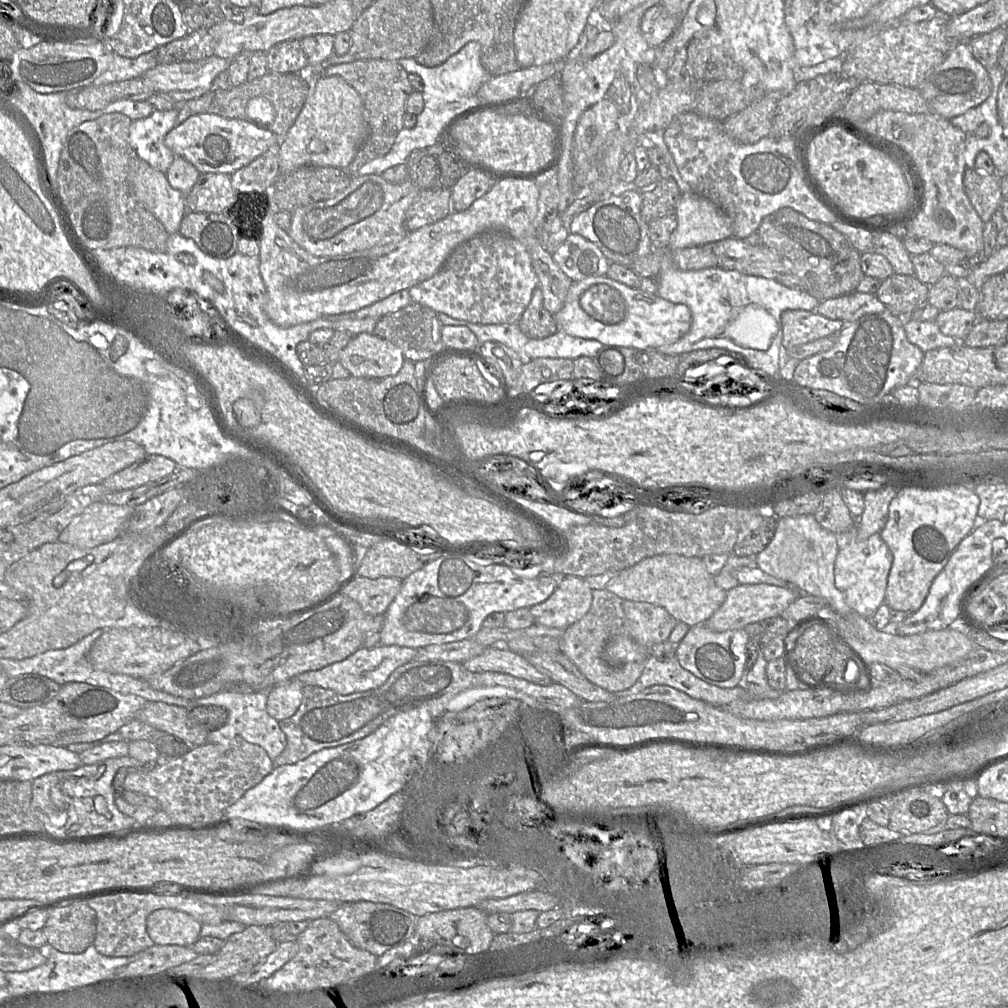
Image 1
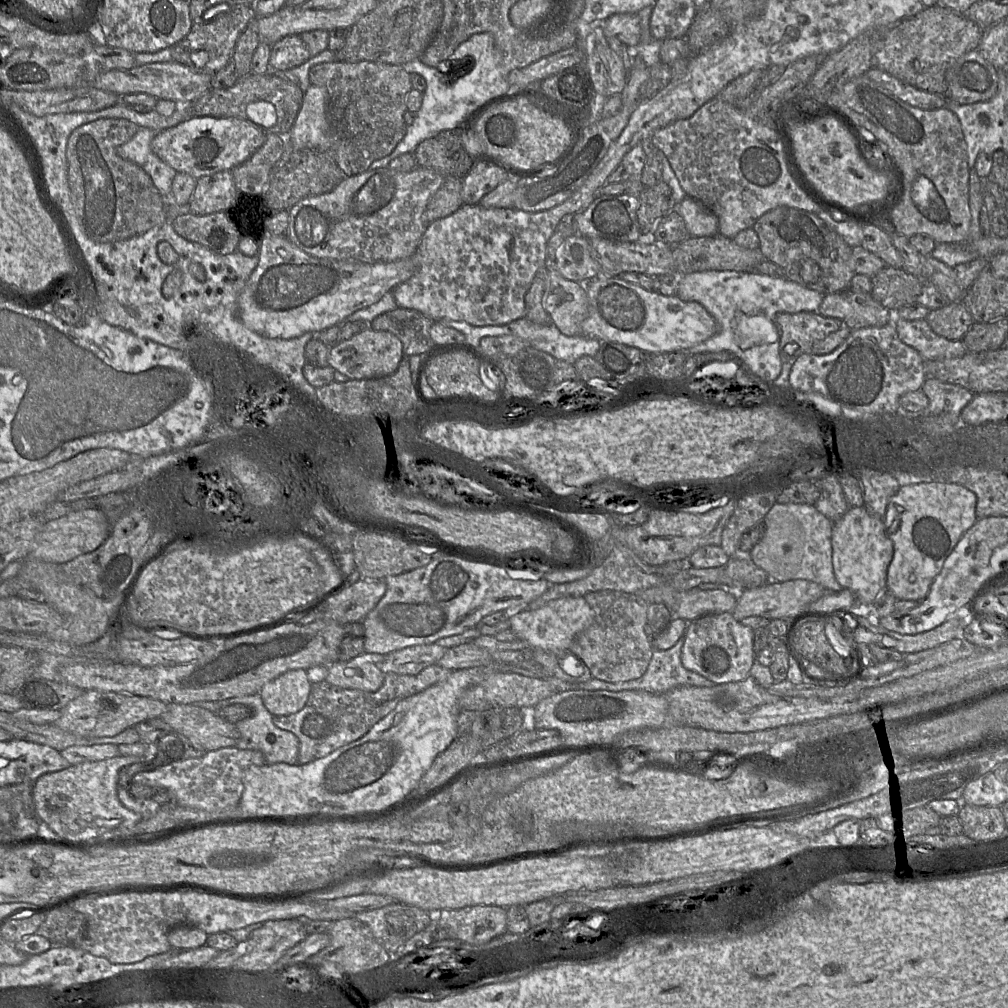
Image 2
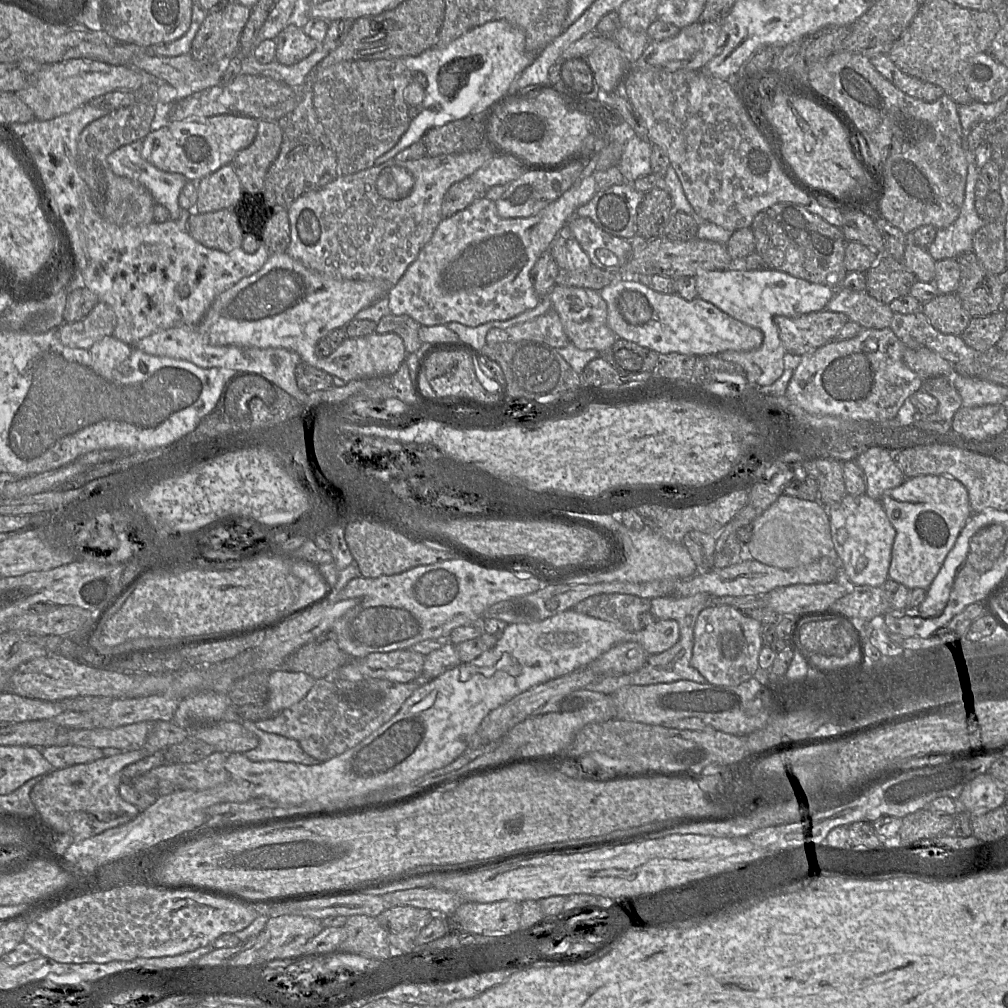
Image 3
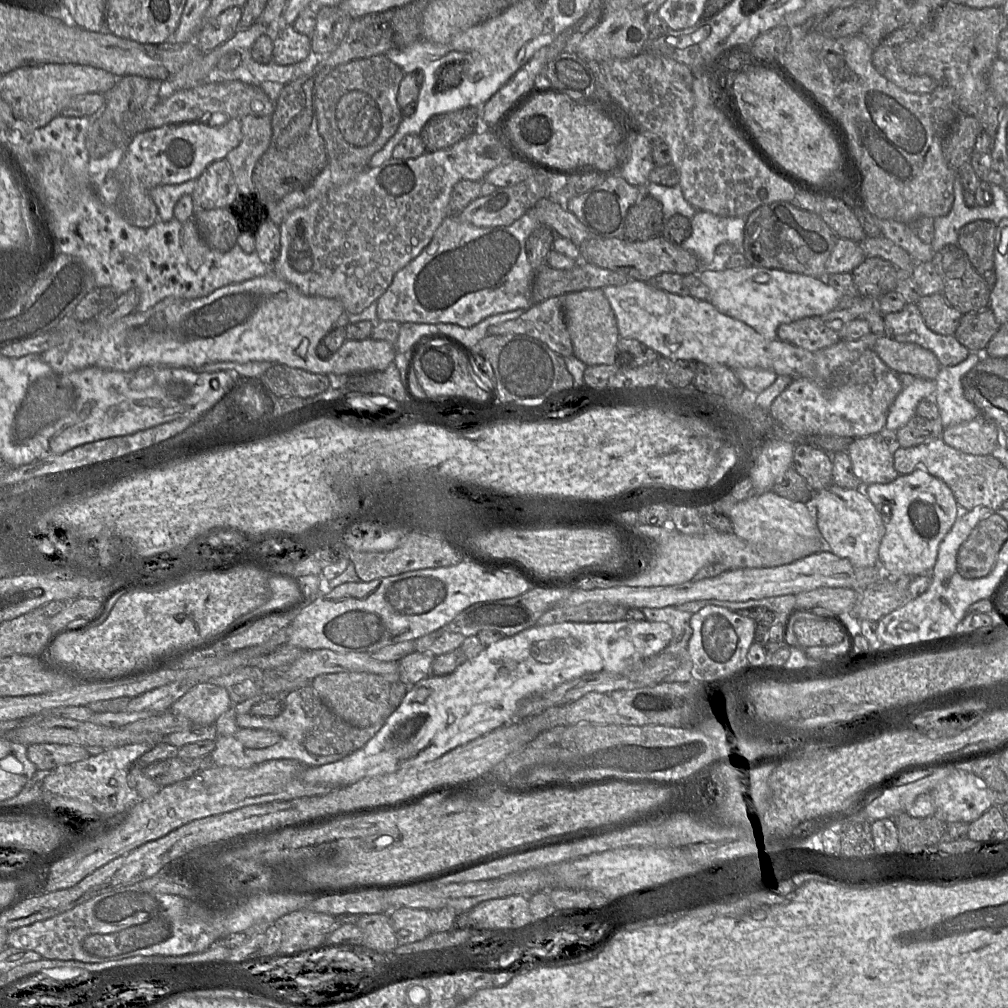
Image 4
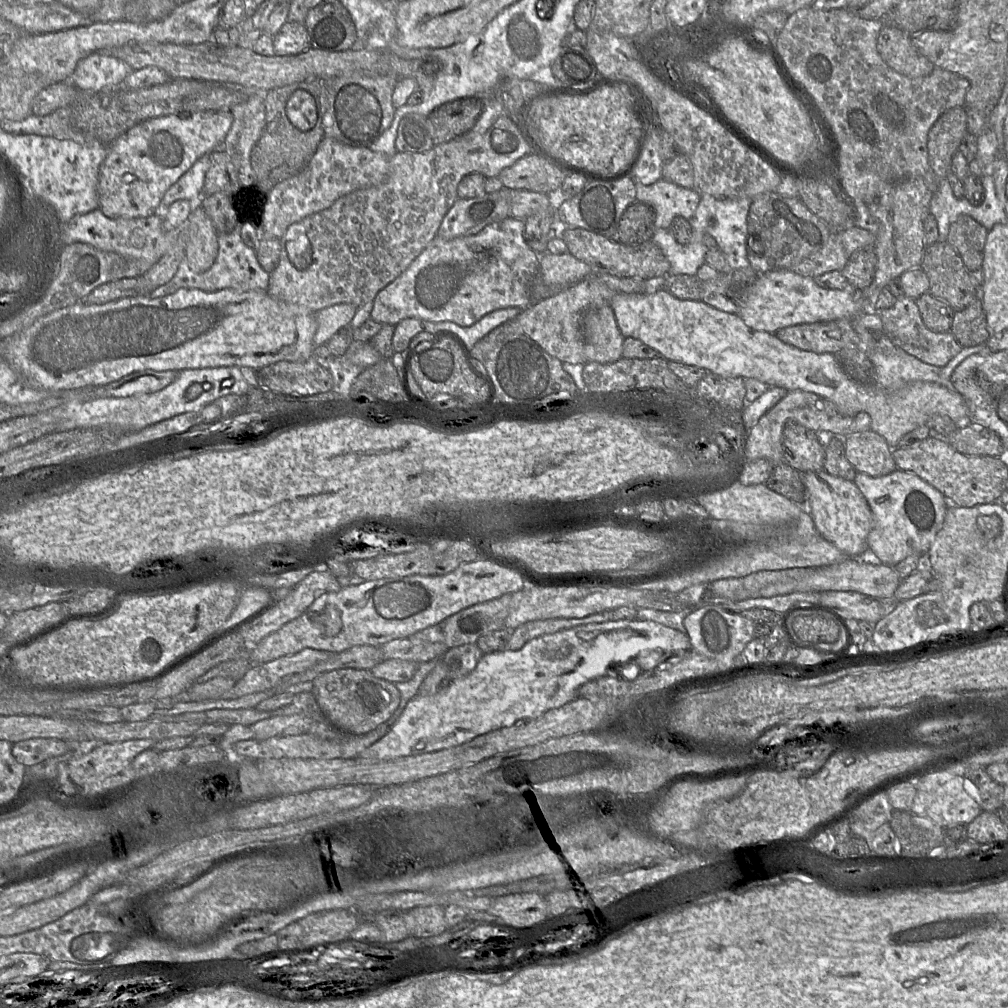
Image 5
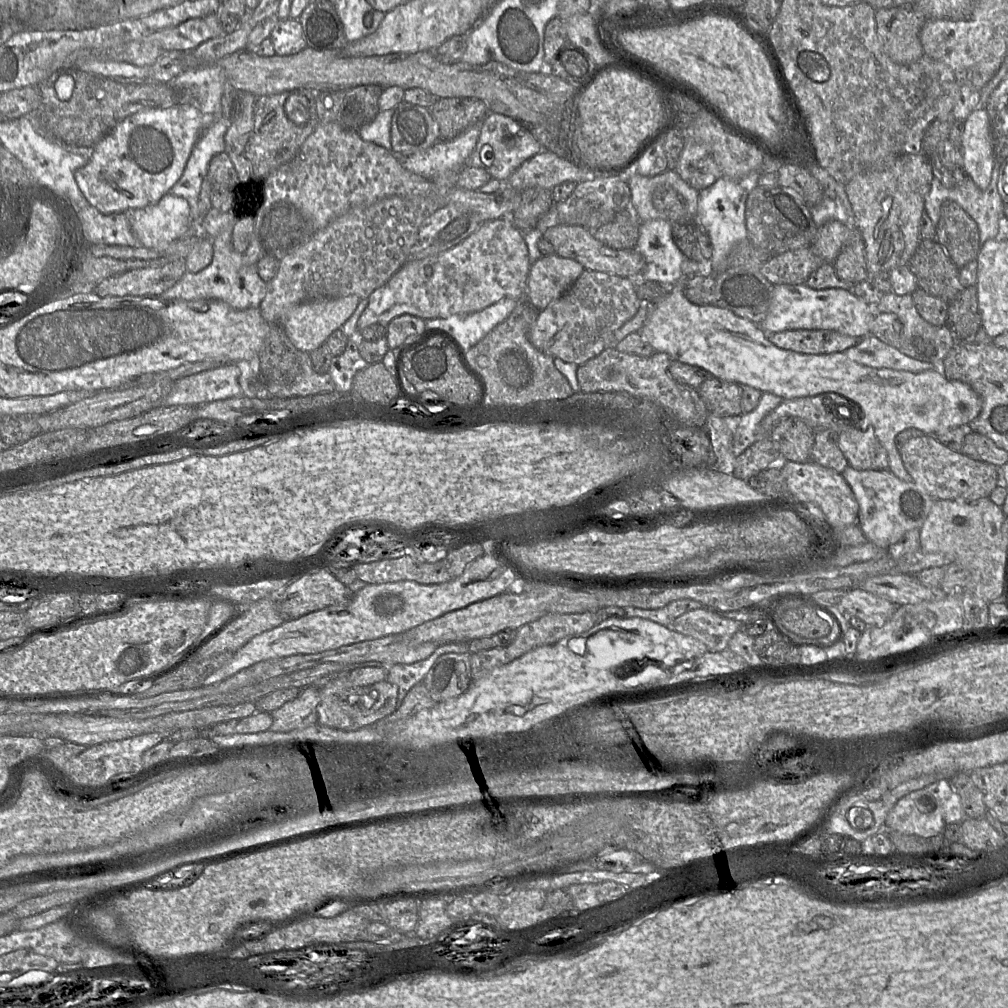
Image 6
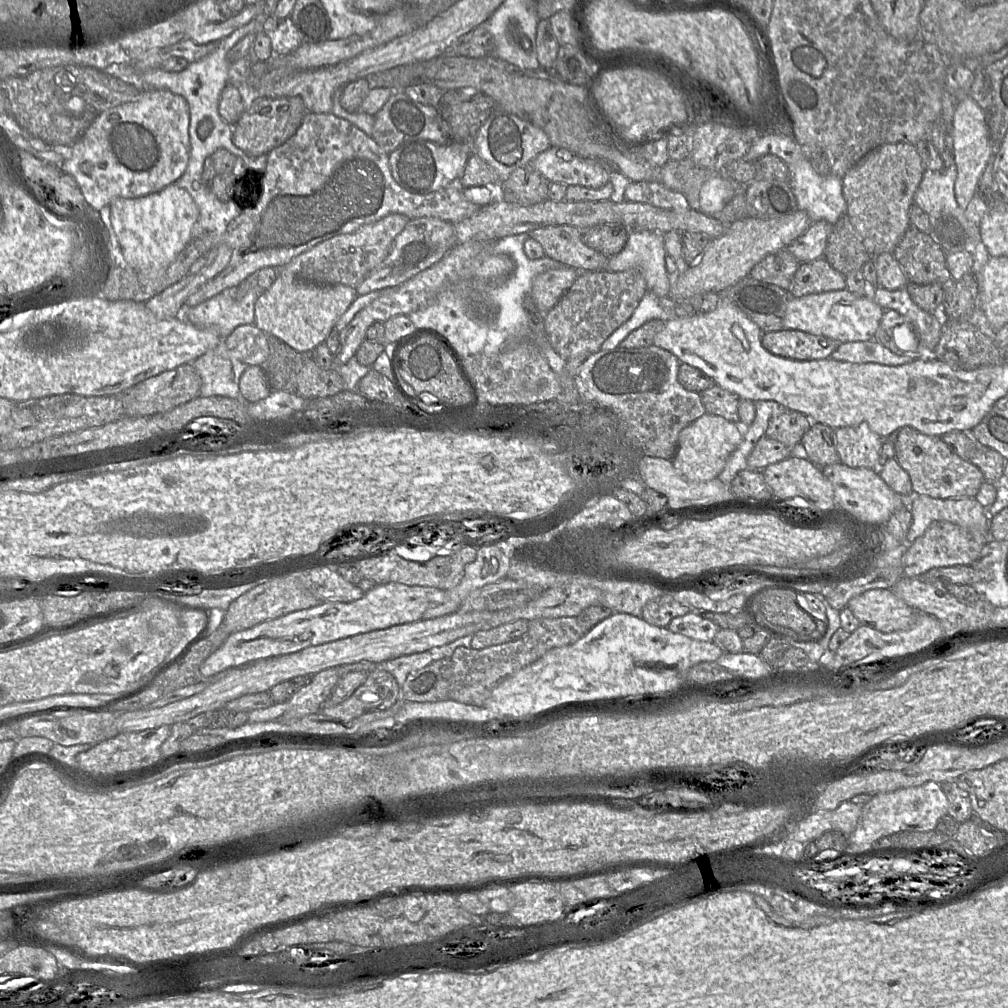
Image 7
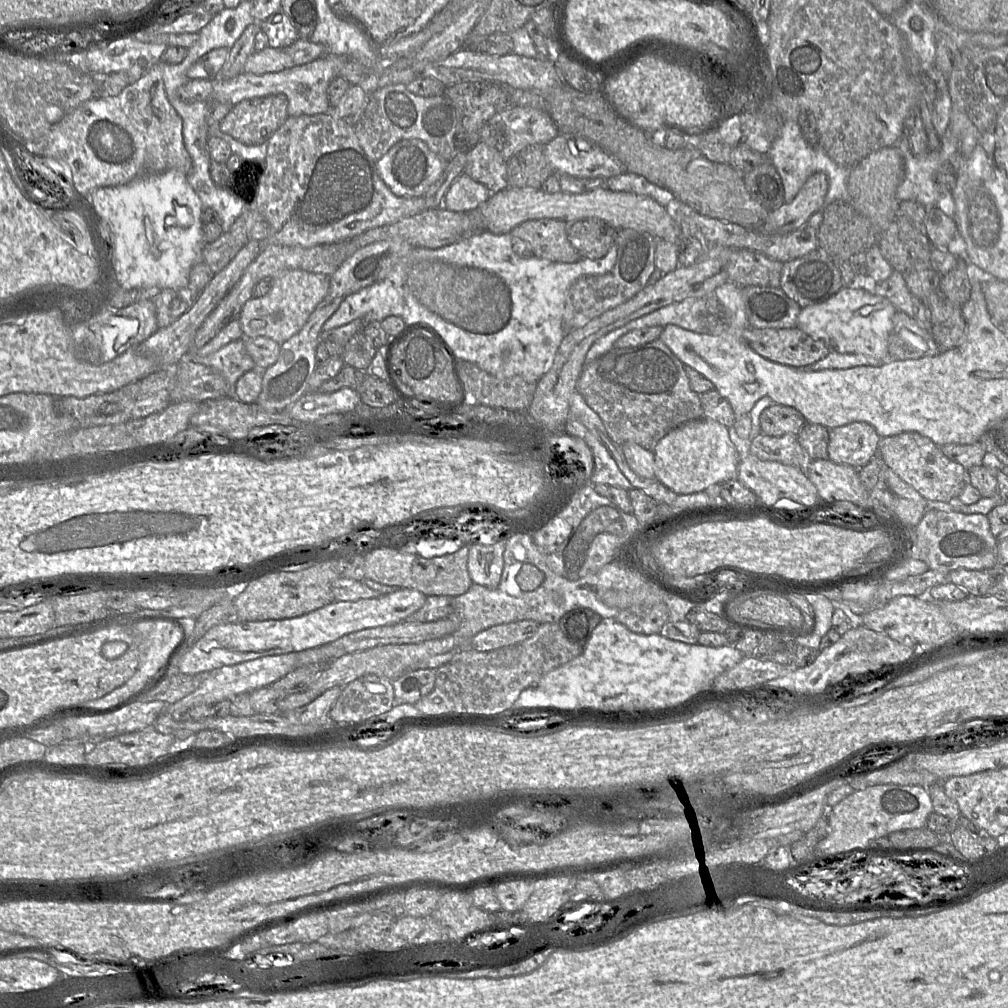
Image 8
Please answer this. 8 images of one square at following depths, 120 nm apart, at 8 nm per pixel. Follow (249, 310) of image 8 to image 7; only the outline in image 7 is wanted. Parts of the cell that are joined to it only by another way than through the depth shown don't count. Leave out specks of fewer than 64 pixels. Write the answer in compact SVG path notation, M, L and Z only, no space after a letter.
M284 270L272 286L263 291L255 303L254 324L268 336L276 337L300 353L311 354L314 349L325 342L341 315L348 309L358 296L354 287L343 284L321 285L301 280Z

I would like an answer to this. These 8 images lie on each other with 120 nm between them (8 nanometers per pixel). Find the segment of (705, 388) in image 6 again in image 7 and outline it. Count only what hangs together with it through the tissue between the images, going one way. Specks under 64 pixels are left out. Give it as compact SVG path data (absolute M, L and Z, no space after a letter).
M717 384L699 393L706 412L739 422L740 397Z

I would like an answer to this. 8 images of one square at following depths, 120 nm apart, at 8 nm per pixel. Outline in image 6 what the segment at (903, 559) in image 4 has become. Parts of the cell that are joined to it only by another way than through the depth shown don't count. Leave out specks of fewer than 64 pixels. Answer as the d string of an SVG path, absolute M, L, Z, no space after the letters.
M848 465L841 474L859 505L857 524L868 541L882 550L887 551L907 531L920 529L935 500L922 486L903 481L888 469L857 470Z

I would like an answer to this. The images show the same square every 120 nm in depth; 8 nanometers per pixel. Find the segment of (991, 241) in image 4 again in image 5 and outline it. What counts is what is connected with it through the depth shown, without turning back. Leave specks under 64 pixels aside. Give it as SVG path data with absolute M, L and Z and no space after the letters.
M961 214L950 225L946 241L958 251L967 269L975 271L982 267L988 233L974 218Z

